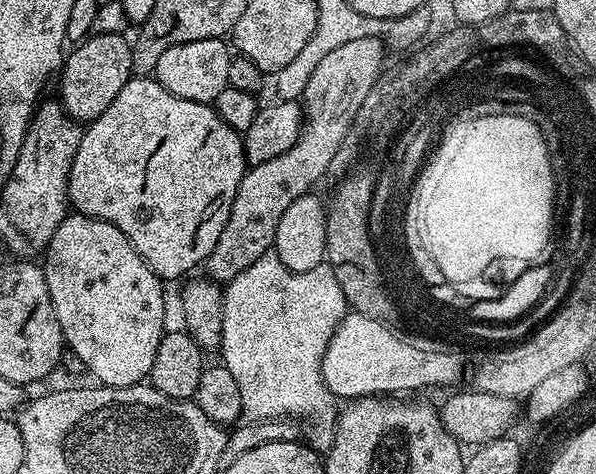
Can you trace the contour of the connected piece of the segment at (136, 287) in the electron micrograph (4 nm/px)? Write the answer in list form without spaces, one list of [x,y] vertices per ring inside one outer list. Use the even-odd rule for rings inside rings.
[[[71,212],[62,222],[60,227],[56,227],[56,235],[52,235],[49,245],[44,250],[44,268],[46,271],[46,282],[48,283],[48,295],[52,295],[52,307],[56,311],[56,319],[60,319],[62,328],[62,340],[72,351],[80,355],[86,364],[86,372],[90,377],[94,376],[95,382],[103,386],[115,389],[116,387],[128,387],[129,385],[143,384],[149,378],[152,371],[152,359],[156,359],[156,347],[160,347],[160,339],[163,333],[167,332],[166,325],[166,297],[162,294],[163,282],[144,263],[144,259],[132,247],[132,243],[112,223],[101,221],[95,217],[85,217],[83,213]]]

